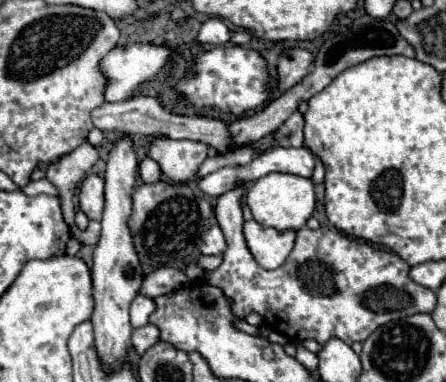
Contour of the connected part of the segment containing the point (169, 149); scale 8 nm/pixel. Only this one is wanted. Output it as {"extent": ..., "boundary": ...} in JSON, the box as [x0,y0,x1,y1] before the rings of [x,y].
{"extent":[148,136,208,182],"boundary":[[[158,136],[148,148],[148,156],[154,158],[162,172],[172,182],[194,180],[198,166],[208,156],[208,144],[196,140],[168,140],[168,136]]]}

